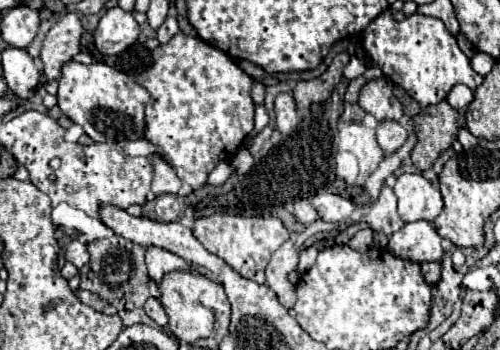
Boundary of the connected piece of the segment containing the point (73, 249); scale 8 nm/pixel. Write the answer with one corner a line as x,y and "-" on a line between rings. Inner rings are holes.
72,240
68,246
66,246
66,262
72,262
76,268
82,268
88,260
90,260
90,254
86,250
86,244
82,244
80,240

